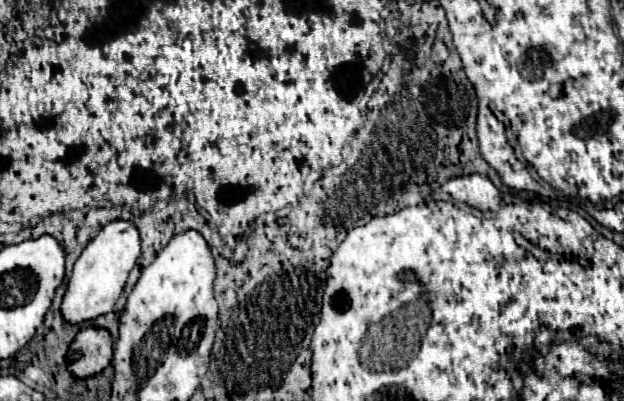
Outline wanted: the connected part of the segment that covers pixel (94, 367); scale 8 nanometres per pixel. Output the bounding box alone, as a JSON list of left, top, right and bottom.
[68,327,112,377]

